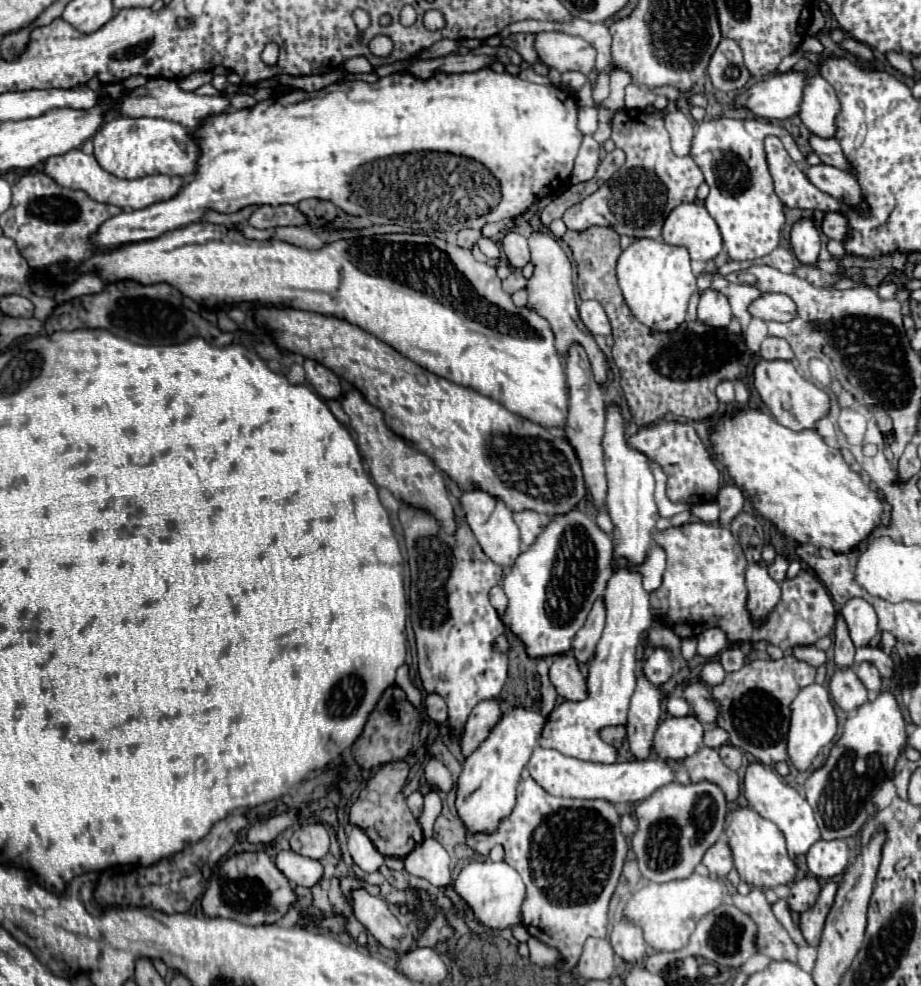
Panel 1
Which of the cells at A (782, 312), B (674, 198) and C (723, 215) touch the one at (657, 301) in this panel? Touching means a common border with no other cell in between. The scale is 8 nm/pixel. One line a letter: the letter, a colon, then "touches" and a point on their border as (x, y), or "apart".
A: apart
B: touches (647, 238)
C: apart

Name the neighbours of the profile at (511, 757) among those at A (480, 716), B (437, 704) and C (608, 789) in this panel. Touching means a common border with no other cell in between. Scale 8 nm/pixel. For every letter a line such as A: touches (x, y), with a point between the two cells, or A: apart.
A: touches (489, 734)
B: apart
C: touches (531, 755)

